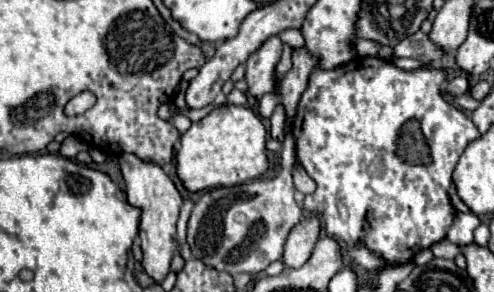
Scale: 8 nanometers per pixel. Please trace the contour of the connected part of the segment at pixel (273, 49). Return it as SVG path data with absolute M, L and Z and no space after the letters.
M278 36L268 38L246 62L246 82L248 94L262 98L268 92L274 92L274 66L282 56L282 42Z

